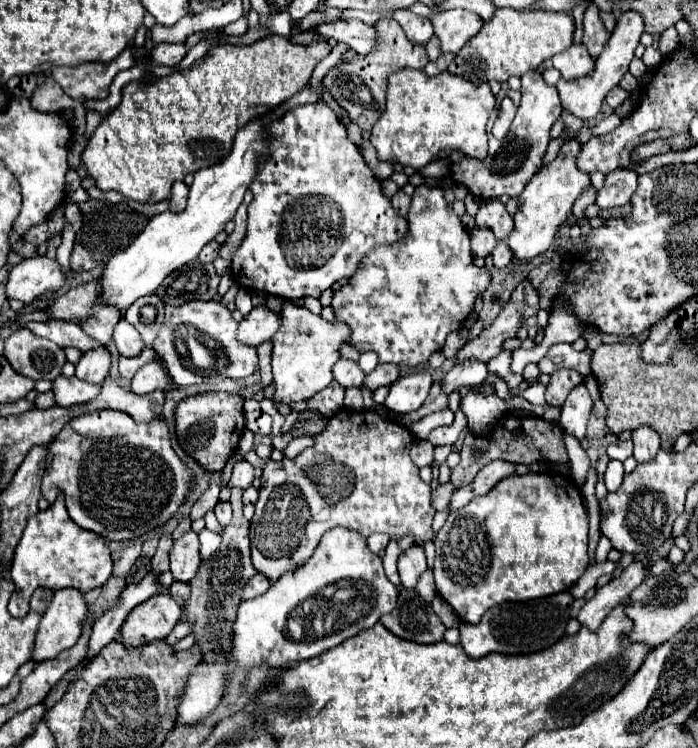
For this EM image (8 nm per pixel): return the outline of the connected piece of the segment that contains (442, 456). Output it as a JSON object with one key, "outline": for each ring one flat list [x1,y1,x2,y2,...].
{"outline":[[436,447,436,453,434,453,434,461,432,461,432,477,436,479,438,477,438,473,440,473,440,467,442,467,442,463,446,461,446,457,448,457,448,453,450,453,452,449,450,447]]}

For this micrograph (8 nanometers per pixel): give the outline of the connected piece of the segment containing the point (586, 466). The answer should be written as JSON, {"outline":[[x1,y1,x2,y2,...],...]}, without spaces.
{"outline":[[564,435,564,439,566,439,568,455,570,455,570,467,572,467,574,483,582,489,584,483,586,483,588,471,590,471,590,459,588,459,588,455,584,453,584,449,580,447,580,441,578,441,578,439,574,439,572,435]]}

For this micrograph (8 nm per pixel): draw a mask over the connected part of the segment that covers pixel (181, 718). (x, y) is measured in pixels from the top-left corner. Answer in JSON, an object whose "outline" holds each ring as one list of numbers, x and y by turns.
{"outline":[[198,665,188,679,186,691,184,691,184,699,178,707,178,723,190,725,190,723,198,723,200,719,208,717,222,693,224,693,224,685,226,685,226,667,222,665]]}

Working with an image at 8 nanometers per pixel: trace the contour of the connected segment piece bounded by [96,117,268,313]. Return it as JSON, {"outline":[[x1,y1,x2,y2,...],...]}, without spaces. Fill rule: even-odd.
{"outline":[[260,117,246,123,236,133,234,149,222,163,194,173,188,207,182,213,164,211,154,215,142,229,142,233,126,249,110,257,110,261,102,269,102,275,96,279,96,283,100,285,100,299,106,305,118,307,118,311,124,313,138,297,156,293,156,289,164,283,166,275,194,261,202,247,224,229,224,225,234,217,238,205,244,199,244,191,254,179,256,159,268,155,268,149,262,141,264,131,266,125,262,125]]}

